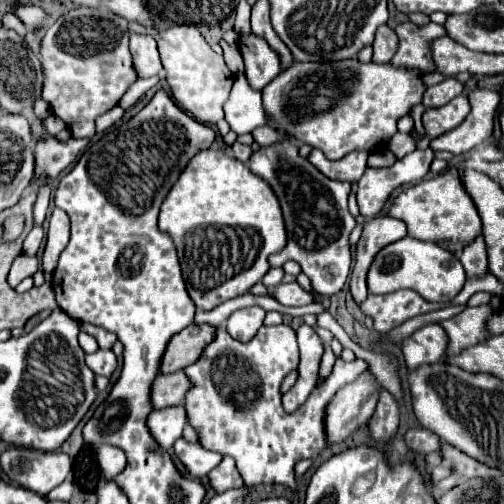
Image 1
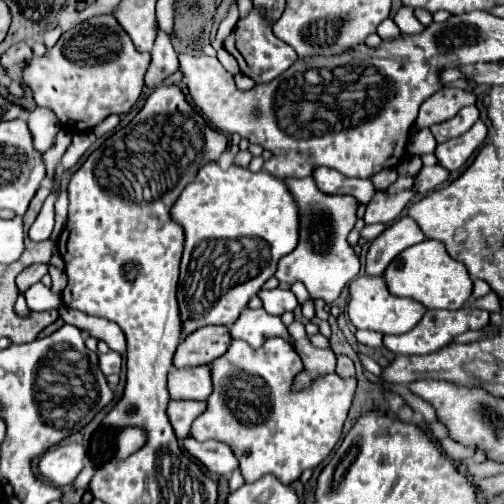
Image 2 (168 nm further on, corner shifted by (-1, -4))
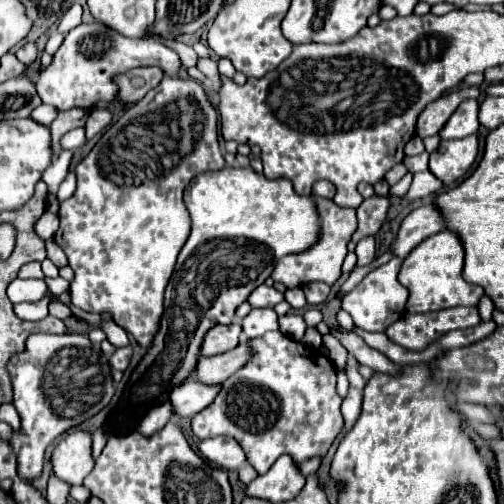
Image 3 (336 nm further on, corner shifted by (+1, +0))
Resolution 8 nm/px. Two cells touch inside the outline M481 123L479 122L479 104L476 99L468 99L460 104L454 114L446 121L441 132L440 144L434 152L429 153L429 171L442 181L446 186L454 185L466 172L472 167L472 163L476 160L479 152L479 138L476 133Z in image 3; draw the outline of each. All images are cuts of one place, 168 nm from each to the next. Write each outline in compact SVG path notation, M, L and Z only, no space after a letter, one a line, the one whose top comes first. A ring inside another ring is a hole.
M468 99L457 107L437 134L440 140L462 139L476 134L480 125L479 104L476 99Z
M476 134L462 139L440 140L438 148L429 153L429 171L446 186L454 185L472 167L479 152Z

